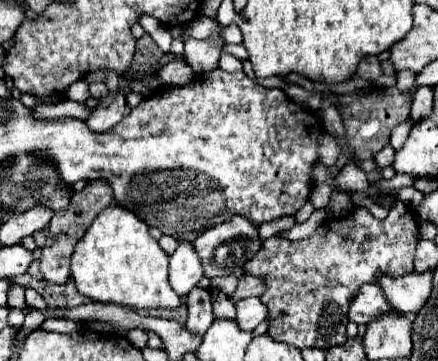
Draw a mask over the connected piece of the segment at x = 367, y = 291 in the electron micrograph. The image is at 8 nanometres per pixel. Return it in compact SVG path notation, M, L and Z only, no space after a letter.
M363 284L359 292L349 300L349 320L355 324L365 324L379 312L391 312L391 306L385 302L385 296L381 290L377 290L375 284Z

